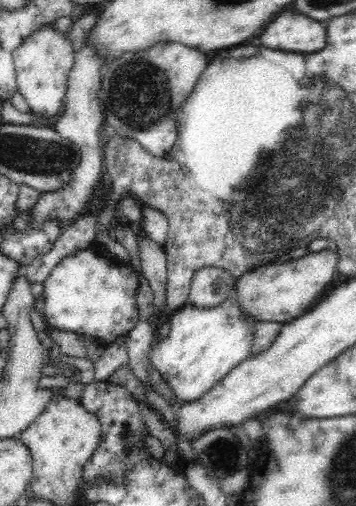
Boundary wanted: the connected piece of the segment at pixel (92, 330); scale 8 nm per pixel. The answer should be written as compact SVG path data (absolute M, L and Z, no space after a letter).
M99 246L65 256L44 278L44 320L55 329L83 333L108 346L138 323L138 276L131 265Z

